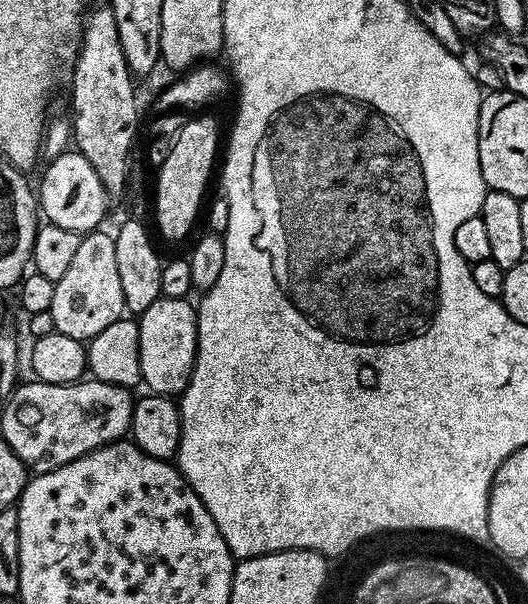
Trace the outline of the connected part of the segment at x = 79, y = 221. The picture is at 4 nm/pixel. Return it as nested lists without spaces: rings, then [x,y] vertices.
[[[69,150],[58,158],[47,161],[48,169],[38,184],[38,208],[43,219],[54,226],[62,226],[62,230],[74,230],[81,234],[97,231],[108,212],[110,197],[104,191],[102,182],[86,162],[86,158],[78,150]]]

